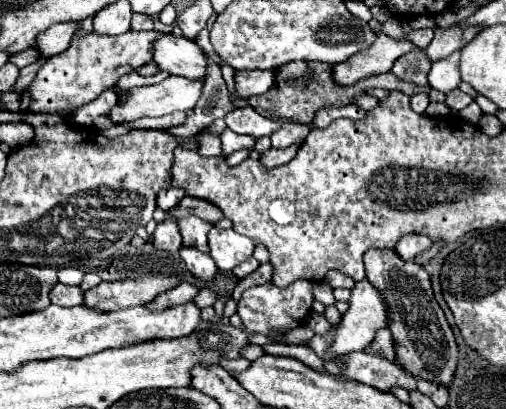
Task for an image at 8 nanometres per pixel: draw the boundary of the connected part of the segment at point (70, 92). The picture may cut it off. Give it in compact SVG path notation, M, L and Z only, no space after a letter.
M78 24L70 48L62 54L56 54L46 60L46 64L38 70L36 80L30 84L30 110L34 112L46 112L54 114L58 110L76 110L88 102L92 102L96 96L100 96L104 90L118 84L120 76L138 70L140 66L152 62L152 42L160 38L158 30L150 32L134 32L128 30L120 36L100 36L94 30L80 36L78 32L82 26Z

